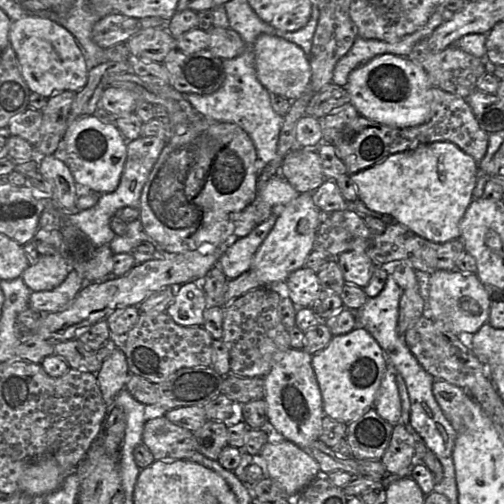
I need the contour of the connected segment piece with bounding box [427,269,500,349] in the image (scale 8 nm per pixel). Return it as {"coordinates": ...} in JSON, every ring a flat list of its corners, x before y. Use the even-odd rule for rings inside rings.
{"coordinates":[[457,269,437,270,429,276,427,307,432,319,441,321,447,331,458,335,460,341,471,349,471,343,467,338,488,323,490,304,494,295,500,294,485,286,475,273,462,273]]}

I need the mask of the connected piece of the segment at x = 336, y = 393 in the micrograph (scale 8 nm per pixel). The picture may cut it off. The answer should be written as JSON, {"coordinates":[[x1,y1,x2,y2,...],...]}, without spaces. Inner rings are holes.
{"coordinates":[[356,326,347,334,333,336,324,349,312,355,311,363,326,416,348,425,374,409,387,360,378,342,365,328]]}

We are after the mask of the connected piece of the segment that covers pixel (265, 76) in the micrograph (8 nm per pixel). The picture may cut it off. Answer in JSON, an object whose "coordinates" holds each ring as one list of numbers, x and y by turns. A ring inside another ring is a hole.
{"coordinates":[[262,34,255,41,254,53,257,78,270,94,295,100,305,92,311,80,311,66,309,57,298,45,280,37]]}

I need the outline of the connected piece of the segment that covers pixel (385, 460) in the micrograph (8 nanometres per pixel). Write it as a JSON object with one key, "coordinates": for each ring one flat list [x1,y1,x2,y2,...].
{"coordinates":[[403,425,393,428,388,448,380,459,388,474,398,474,413,461,414,439]]}

